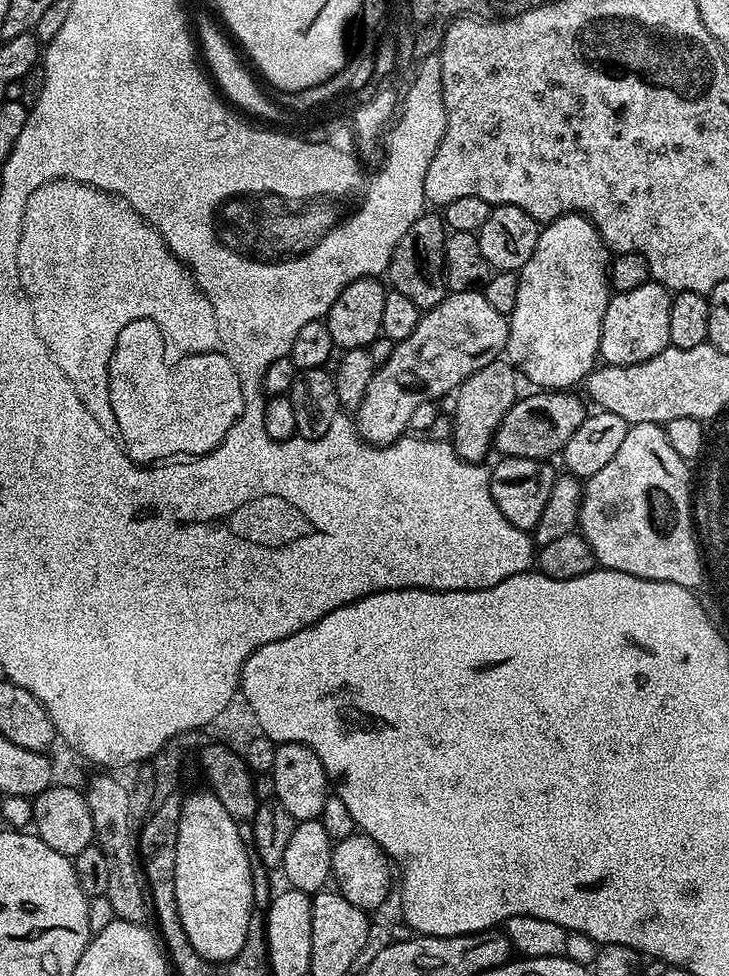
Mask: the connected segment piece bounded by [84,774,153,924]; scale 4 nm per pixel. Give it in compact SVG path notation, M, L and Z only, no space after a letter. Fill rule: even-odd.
M100 774L104 776L96 776L87 781L84 797L90 806L90 818L94 822L94 844L95 847L102 850L102 854L106 854L106 863L110 870L110 886L106 893L110 906L114 906L114 914L116 919L125 920L126 922L134 922L135 924L144 924L145 921L153 915L152 898L150 894L150 886L146 882L146 874L144 867L140 865L140 853L138 851L138 840L134 835L134 820L129 816L128 808L132 805L132 797L129 789L118 786L118 782L110 774Z

